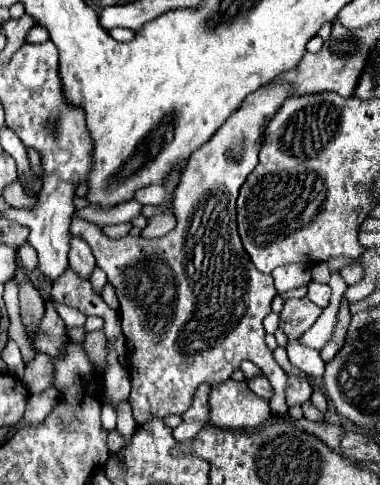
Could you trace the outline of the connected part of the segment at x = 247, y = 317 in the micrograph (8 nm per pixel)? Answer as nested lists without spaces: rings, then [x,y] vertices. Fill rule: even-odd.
[[[271,82],[261,90],[251,92],[239,110],[235,110],[227,122],[215,132],[215,136],[201,146],[189,158],[185,170],[181,172],[179,184],[173,192],[173,208],[177,226],[171,234],[155,240],[125,236],[119,240],[107,238],[97,224],[91,224],[77,214],[71,220],[71,234],[83,238],[97,260],[97,266],[107,274],[107,282],[115,288],[119,300],[119,316],[123,334],[127,338],[127,364],[131,376],[129,404],[133,408],[133,418],[139,426],[153,418],[165,418],[169,414],[183,414],[195,396],[199,384],[219,384],[231,378],[243,360],[257,364],[267,380],[271,382],[275,396],[269,406],[275,416],[285,416],[285,384],[287,374],[275,362],[273,354],[265,346],[263,318],[271,312],[271,300],[277,294],[271,274],[263,274],[255,268],[237,232],[237,212],[235,200],[241,184],[257,166],[257,154],[263,142],[265,128],[281,108],[281,104],[295,92],[293,84]]]

